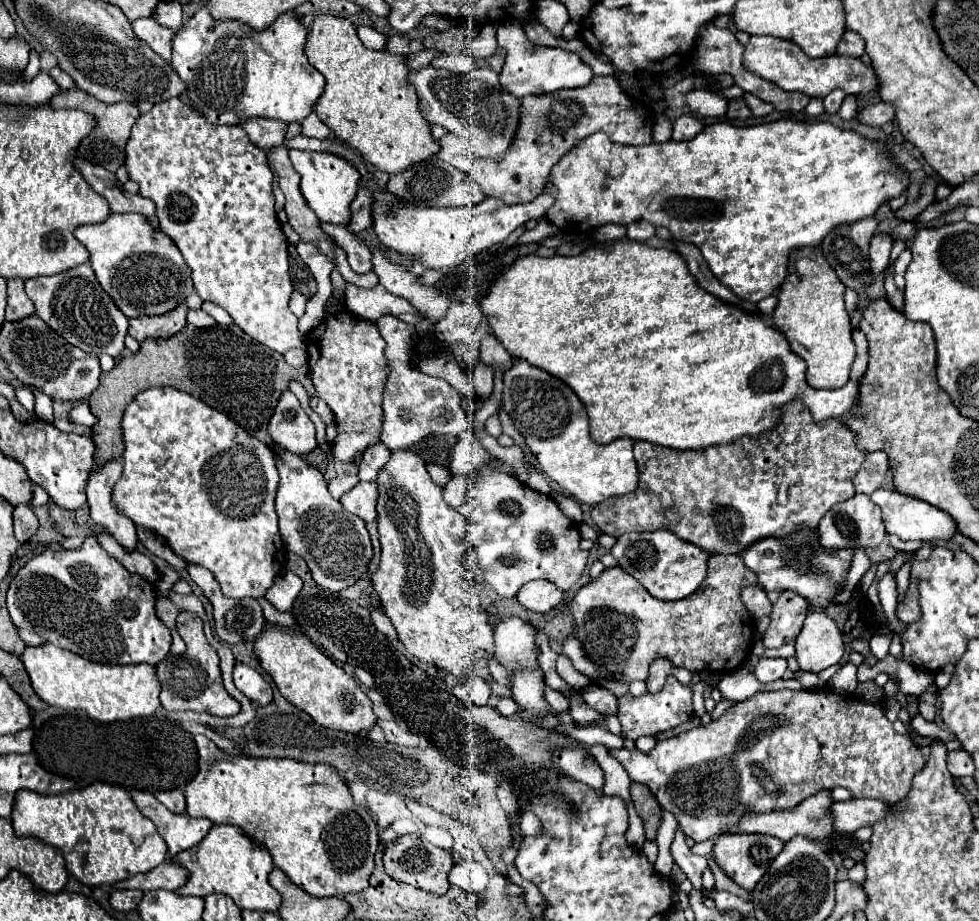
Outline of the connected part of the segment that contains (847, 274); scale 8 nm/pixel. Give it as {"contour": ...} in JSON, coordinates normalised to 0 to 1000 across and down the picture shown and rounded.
{"contour":[[[889,236],[889,238],[880,238],[876,242],[864,244],[864,246],[854,246],[852,251],[848,251],[848,255],[844,255],[844,260],[838,266],[846,288],[854,294],[856,303],[864,312],[870,312],[878,322],[885,320],[885,312],[891,309],[891,292],[889,292],[887,270],[889,270],[889,260],[895,251],[895,244],[897,244],[897,238]]]}

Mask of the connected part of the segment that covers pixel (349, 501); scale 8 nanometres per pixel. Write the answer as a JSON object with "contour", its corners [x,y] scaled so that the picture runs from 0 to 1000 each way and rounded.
{"contour":[[[366,524],[358,531],[349,542],[353,555],[370,561],[374,568],[384,566],[384,544],[386,544],[386,527],[384,524]]]}

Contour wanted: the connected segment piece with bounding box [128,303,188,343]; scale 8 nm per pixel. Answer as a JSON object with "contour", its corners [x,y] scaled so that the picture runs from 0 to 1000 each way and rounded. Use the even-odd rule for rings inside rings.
{"contour":[[[186,329],[184,333],[180,333],[178,338],[174,338],[170,342],[133,346],[131,362],[141,372],[145,372],[151,366],[174,366],[190,353],[190,340],[192,340],[192,333],[190,333],[190,329]]]}

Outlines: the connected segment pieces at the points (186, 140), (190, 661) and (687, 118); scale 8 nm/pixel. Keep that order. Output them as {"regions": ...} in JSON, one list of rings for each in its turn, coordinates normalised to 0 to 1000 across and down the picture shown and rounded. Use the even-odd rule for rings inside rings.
{"regions":[[[[172,107],[143,125],[129,157],[129,168],[133,194],[143,201],[145,214],[159,220],[163,249],[174,255],[186,273],[198,296],[196,305],[202,320],[208,327],[217,327],[231,336],[243,355],[284,383],[311,377],[311,368],[304,362],[304,344],[294,336],[298,318],[294,262],[282,236],[278,186],[272,179],[270,164],[255,155],[245,138],[219,136],[194,121],[184,107]]],[[[194,663],[182,666],[180,674],[182,674],[182,687],[192,705],[188,711],[170,713],[161,722],[161,737],[165,742],[165,752],[163,752],[165,768],[170,772],[200,772],[200,774],[215,774],[221,779],[239,779],[245,772],[245,763],[237,759],[227,746],[223,711],[210,696],[208,674]]],[[[697,125],[688,131],[688,147],[686,151],[688,153],[701,153],[701,151],[707,151],[711,149],[715,142],[719,140],[717,131],[707,127],[707,125]]]]}

